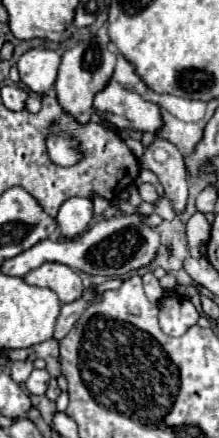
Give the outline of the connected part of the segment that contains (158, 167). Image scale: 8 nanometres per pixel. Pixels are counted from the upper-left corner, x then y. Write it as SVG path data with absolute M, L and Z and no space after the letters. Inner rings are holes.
M155 138L151 146L145 148L145 154L141 156L141 166L153 170L159 176L159 182L163 186L163 196L173 204L175 214L181 214L187 206L187 196L189 196L189 180L187 180L187 170L185 170L185 160L181 152L167 140ZM153 150L165 150L167 160L157 162L153 158Z

